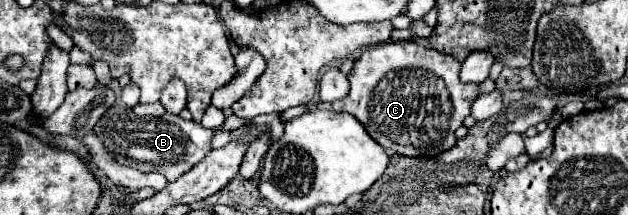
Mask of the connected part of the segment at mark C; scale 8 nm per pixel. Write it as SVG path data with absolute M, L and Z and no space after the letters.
M389 40L379 46L367 48L353 64L349 72L351 92L347 98L333 102L335 112L353 114L369 132L369 136L381 144L389 154L403 154L409 158L419 156L437 156L455 146L455 130L471 114L471 104L479 96L479 84L459 80L461 62L449 58L433 48L425 48L415 42L397 42Z

